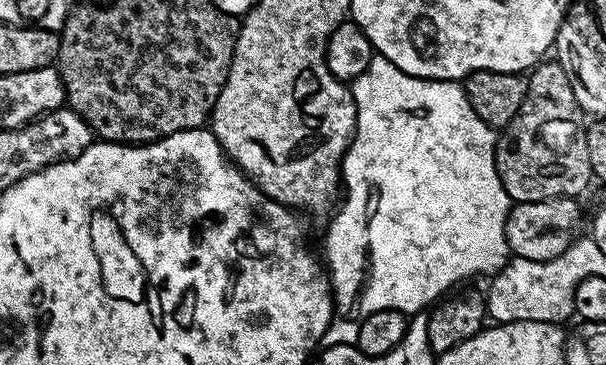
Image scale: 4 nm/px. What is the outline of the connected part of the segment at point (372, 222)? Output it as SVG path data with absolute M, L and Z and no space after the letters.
M375 55L369 62L365 74L361 74L349 84L355 105L357 106L357 122L355 136L343 156L341 169L341 184L345 191L341 203L334 209L330 217L331 225L327 228L327 260L325 268L331 281L331 295L335 298L335 313L331 315L329 326L321 341L323 348L358 345L361 322L369 314L377 310L397 310L404 314L419 314L430 309L444 294L450 293L458 280L466 276L475 276L480 272L484 278L502 270L512 255L511 247L507 245L505 226L513 207L511 195L505 190L495 165L495 146L497 143L496 129L490 128L469 106L467 89L462 83L454 80L426 80L405 74L393 62L385 57Z

